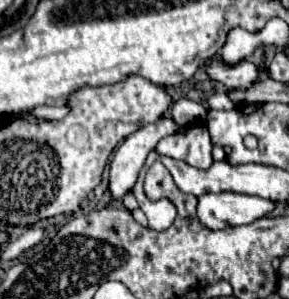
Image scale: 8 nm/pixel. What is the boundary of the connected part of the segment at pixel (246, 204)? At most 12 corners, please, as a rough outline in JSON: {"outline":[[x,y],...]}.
{"outline":[[235,192],[197,196],[209,230],[249,224],[273,202]]}

